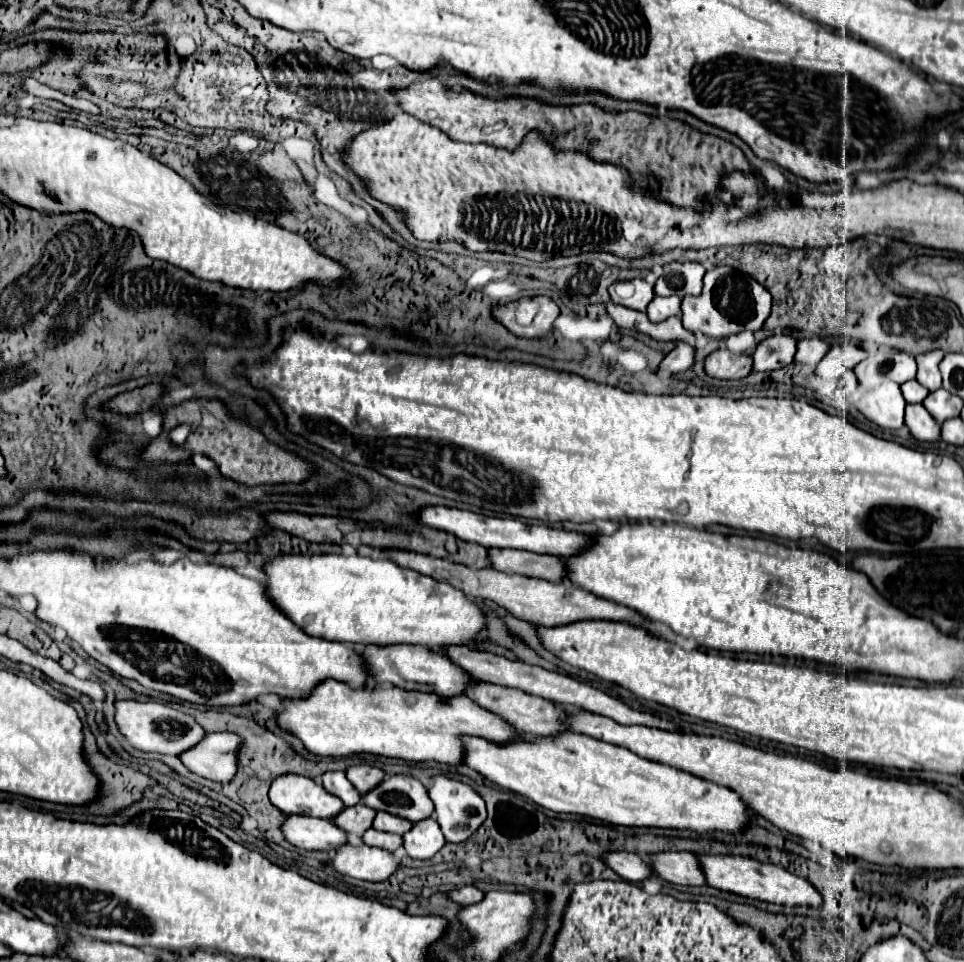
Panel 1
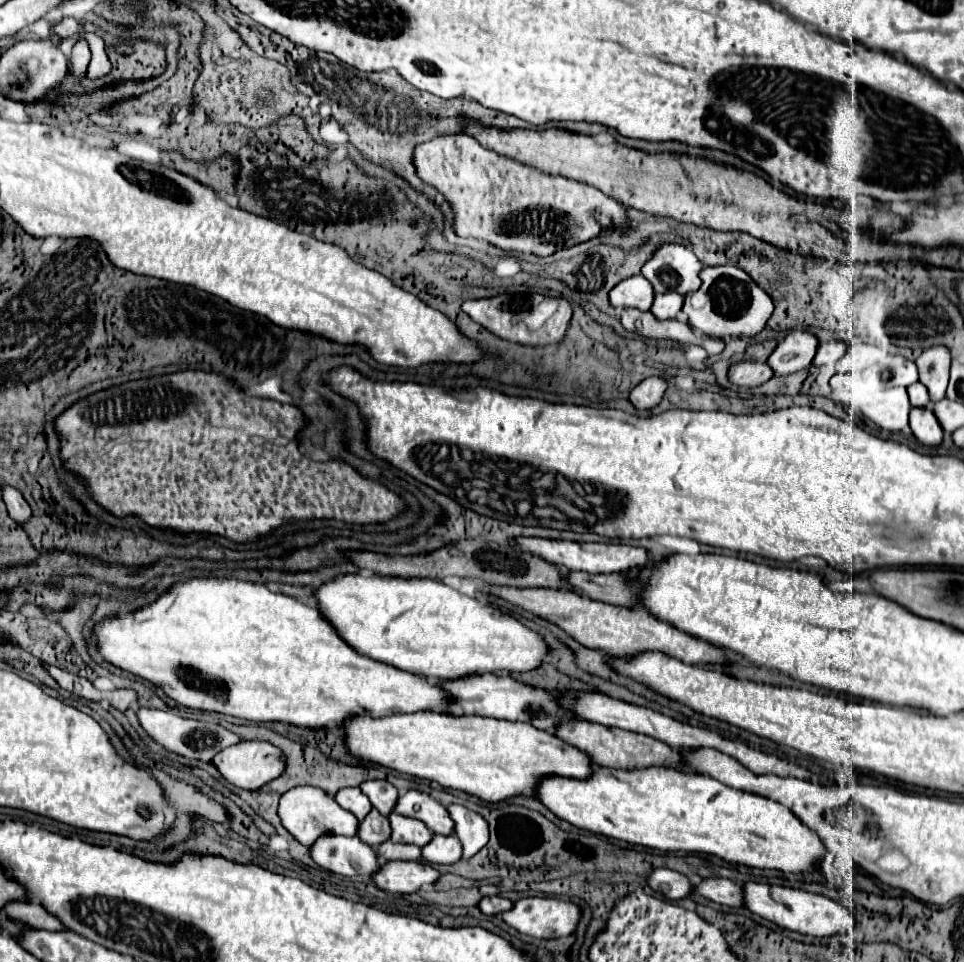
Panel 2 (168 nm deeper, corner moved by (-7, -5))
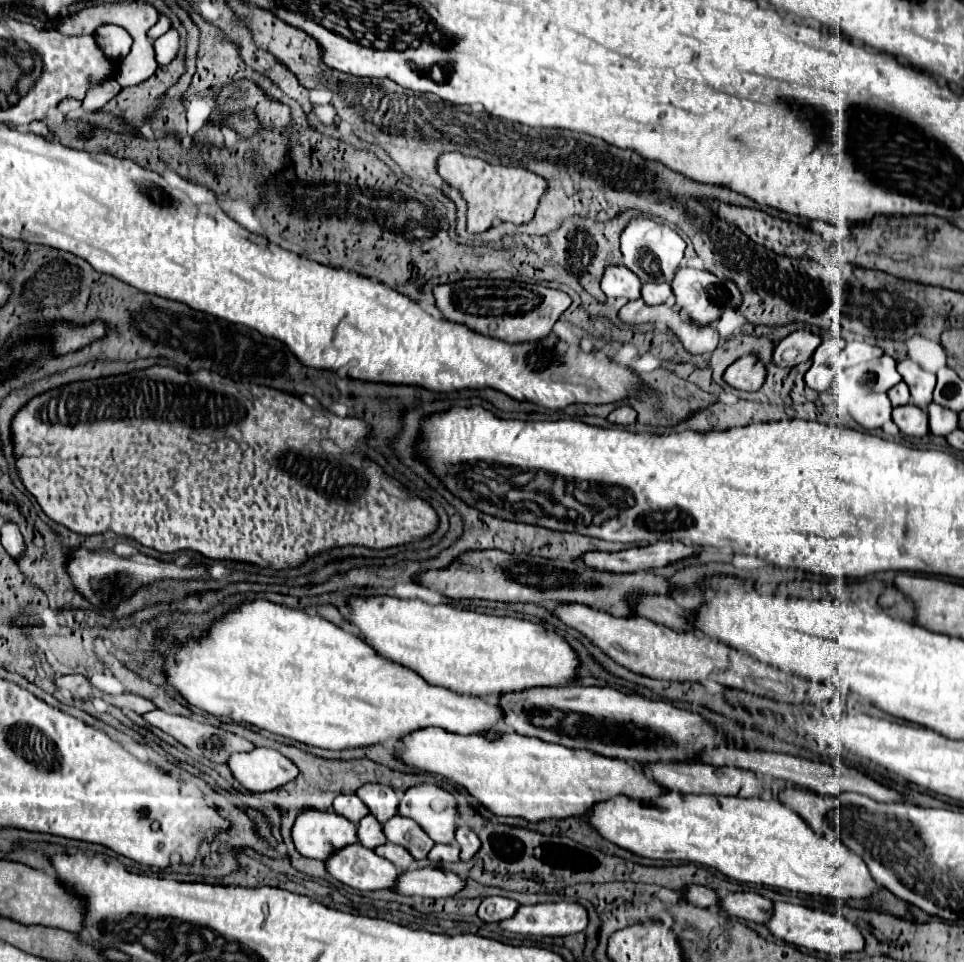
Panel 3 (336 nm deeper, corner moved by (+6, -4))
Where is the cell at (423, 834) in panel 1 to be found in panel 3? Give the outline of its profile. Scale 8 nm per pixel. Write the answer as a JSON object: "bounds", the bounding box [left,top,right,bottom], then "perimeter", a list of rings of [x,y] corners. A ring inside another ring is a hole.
{"bounds":[428,844,460,864],"perimeter":[[[434,844],[432,850],[428,852],[428,860],[438,862],[438,864],[446,864],[446,862],[458,862],[460,850],[458,844]]]}

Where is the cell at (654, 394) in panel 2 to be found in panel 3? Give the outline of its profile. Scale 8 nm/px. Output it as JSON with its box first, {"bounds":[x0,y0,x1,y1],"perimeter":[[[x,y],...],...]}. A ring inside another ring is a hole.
{"bounds":[608,404,638,424],"perimeter":[[[624,404],[624,406],[618,406],[614,412],[610,412],[608,420],[614,424],[632,424],[636,422],[636,416],[638,412],[630,404]]]}

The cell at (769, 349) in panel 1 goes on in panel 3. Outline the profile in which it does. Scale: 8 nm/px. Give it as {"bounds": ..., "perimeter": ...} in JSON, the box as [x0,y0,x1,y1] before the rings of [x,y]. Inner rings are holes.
{"bounds":[772,330,820,366],"perimeter":[[[796,330],[776,344],[772,362],[776,366],[796,366],[800,362],[808,362],[820,342],[820,336],[808,330]]]}

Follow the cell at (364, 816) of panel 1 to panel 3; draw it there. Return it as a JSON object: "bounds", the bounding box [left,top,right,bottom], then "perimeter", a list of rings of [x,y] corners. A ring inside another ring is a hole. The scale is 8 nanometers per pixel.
{"bounds":[358,814,386,848],"perimeter":[[[372,814],[364,816],[358,822],[358,842],[366,848],[376,848],[386,842],[386,836],[382,832],[382,824]]]}

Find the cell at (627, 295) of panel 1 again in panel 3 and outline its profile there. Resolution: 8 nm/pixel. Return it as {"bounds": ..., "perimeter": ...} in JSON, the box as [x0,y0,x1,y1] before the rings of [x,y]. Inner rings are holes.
{"bounds":[602,266,640,300],"perimeter":[[[608,266],[602,278],[602,292],[606,298],[626,298],[638,300],[640,298],[640,282],[636,274],[630,274],[626,266]]]}

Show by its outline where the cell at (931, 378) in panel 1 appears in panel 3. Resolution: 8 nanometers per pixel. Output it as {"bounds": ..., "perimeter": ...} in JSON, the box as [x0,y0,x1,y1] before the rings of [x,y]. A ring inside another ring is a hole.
{"bounds":[898,358,936,408],"perimeter":[[[906,358],[898,362],[898,372],[910,388],[912,404],[918,408],[926,408],[932,402],[932,390],[936,386],[936,374],[922,370],[914,360]]]}

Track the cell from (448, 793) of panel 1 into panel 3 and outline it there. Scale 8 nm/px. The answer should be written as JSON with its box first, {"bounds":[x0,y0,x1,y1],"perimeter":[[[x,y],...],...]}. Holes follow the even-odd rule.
{"bounds":[456,826,480,860],"perimeter":[[[458,826],[456,828],[456,842],[460,846],[460,860],[470,860],[480,848],[478,836],[468,826]]]}

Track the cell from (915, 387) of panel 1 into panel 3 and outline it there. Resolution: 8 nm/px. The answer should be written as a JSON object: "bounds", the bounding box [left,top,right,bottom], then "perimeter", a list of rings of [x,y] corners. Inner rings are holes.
{"bounds":[888,382,910,406],"perimeter":[[[900,382],[894,388],[890,388],[888,390],[888,396],[890,396],[892,406],[902,406],[902,404],[908,404],[910,402],[910,390],[908,390],[906,382]]]}

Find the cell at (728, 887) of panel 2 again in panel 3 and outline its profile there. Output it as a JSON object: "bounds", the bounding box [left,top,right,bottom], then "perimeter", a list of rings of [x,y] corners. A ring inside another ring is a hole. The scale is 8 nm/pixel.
{"bounds":[718,892,772,924],"perimeter":[[[730,892],[718,902],[730,916],[738,916],[744,920],[760,922],[760,924],[766,922],[772,910],[772,902],[756,892]]]}

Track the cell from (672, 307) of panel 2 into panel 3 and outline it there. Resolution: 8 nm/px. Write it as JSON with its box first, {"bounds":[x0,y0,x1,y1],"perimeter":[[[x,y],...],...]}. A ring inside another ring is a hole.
{"bounds":[642,284,674,306],"perimeter":[[[644,284],[642,286],[642,300],[648,304],[648,306],[658,306],[658,304],[668,304],[672,306],[674,304],[674,294],[670,290],[670,284]]]}

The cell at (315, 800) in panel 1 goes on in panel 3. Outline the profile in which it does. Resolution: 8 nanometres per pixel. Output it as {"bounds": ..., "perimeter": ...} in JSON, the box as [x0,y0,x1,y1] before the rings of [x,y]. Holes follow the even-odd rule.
{"bounds":[292,808,358,860],"perimeter":[[[304,808],[298,812],[292,826],[292,840],[302,856],[316,860],[324,860],[330,850],[358,842],[356,824],[334,810],[318,808]]]}

